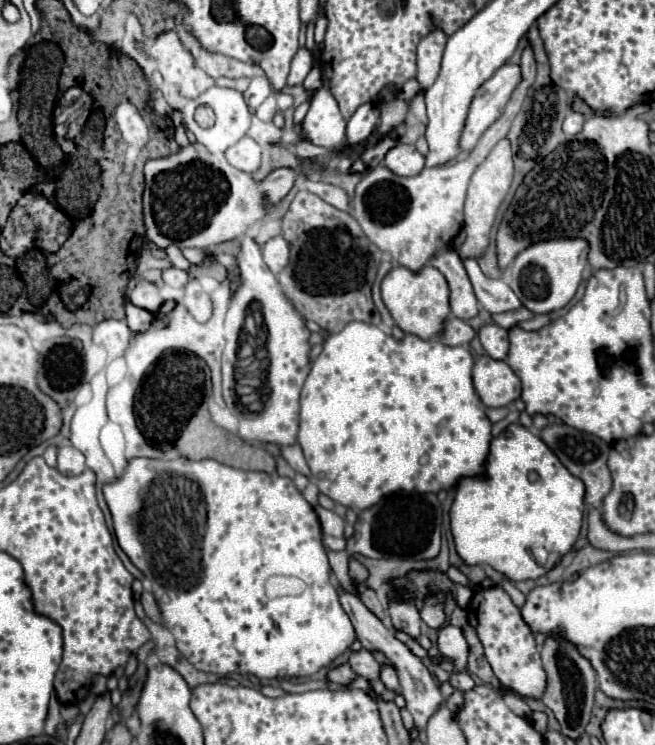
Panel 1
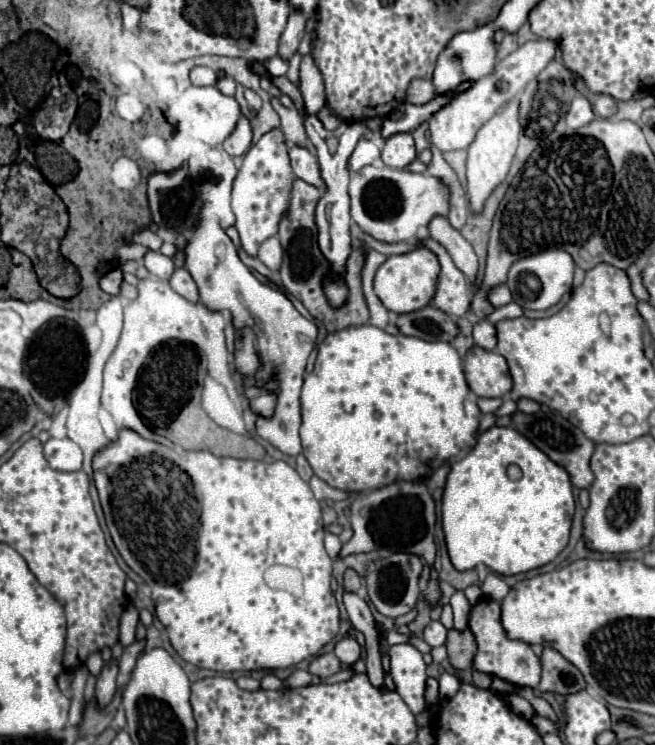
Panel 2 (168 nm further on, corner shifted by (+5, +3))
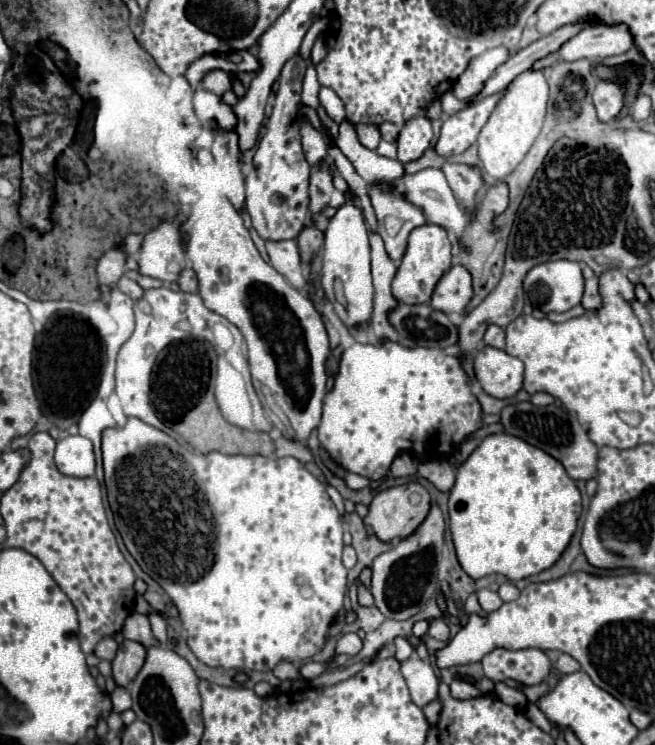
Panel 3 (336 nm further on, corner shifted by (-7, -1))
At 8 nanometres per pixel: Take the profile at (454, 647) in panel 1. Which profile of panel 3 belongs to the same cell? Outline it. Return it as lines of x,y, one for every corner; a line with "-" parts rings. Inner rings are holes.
434,619
434,621
430,623
428,635
430,635
430,637
434,637
434,639
438,639
438,641
442,641
442,643
448,643
448,639
450,639
448,623
446,623
446,621
442,621
442,619

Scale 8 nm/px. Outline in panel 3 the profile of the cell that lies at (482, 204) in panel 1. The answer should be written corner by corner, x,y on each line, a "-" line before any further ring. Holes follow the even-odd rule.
524,71
508,85
506,95
500,99
498,107
494,109
478,137
478,157
482,169
492,179
502,181
518,167
526,153
530,153
540,133
542,119
546,115
546,103
548,103
548,83
542,71

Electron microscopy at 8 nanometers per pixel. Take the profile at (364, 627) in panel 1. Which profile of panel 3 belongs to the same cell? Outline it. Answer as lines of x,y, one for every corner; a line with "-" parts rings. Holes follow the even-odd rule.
420,657
402,661
402,675
408,683
412,701
418,707
426,707
438,697
438,677
428,661
422,661

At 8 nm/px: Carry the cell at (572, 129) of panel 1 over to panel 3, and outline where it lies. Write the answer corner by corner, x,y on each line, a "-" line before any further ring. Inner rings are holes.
598,81
594,97
592,97
598,121
602,121
602,123
612,121
622,109
622,97
624,97
624,87
622,85

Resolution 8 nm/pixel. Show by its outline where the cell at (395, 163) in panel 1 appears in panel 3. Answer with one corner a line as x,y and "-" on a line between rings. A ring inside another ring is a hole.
416,117
410,119
402,131
400,137
396,141
398,145
398,161
400,163
410,163
410,161
418,161
424,151
430,147
432,141
432,125
428,117

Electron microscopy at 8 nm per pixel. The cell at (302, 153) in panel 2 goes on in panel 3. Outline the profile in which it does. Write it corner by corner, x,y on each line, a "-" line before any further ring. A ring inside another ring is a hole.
302,119
300,135
302,135
302,151
304,151
306,161
312,167
318,167
320,163
324,163
324,159
328,155
328,145
326,145
326,139
322,137
322,133
318,133
306,119

